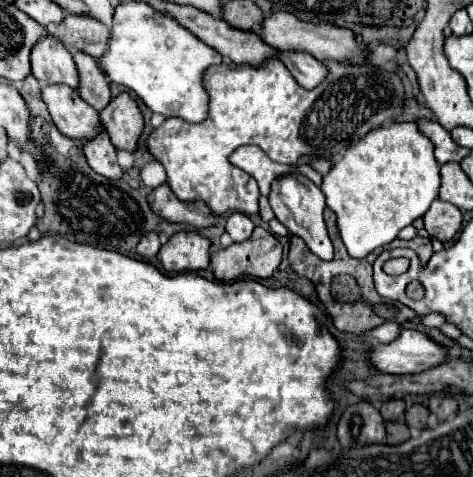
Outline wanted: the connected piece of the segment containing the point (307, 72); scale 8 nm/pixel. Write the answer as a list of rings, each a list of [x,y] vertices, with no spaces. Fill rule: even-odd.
[[[289,51],[289,53],[279,53],[279,59],[285,63],[285,67],[297,79],[297,83],[305,89],[313,89],[321,81],[327,79],[327,73],[329,73],[327,67],[309,53]]]

